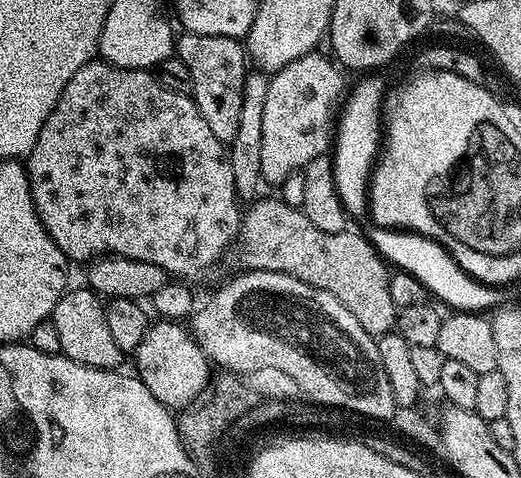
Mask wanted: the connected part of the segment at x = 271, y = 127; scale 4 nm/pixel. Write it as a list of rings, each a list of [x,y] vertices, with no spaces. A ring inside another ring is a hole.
[[[319,50],[306,53],[298,57],[298,61],[290,61],[290,65],[275,72],[268,80],[266,101],[262,105],[262,159],[260,161],[260,178],[265,184],[284,183],[286,177],[290,177],[296,171],[303,171],[306,164],[314,161],[314,157],[325,154],[333,142],[334,108],[341,102],[342,92],[345,90],[344,79],[340,76],[341,68],[327,54],[326,56],[320,54]]]

